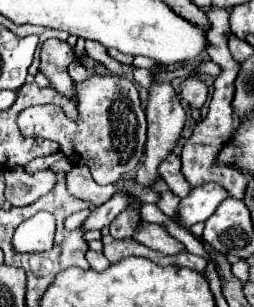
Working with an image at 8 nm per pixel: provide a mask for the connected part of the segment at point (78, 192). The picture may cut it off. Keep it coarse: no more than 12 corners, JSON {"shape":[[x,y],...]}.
{"shape":[[75,166],[67,188],[75,198],[95,206],[107,202],[117,184],[101,186],[89,168]]}

